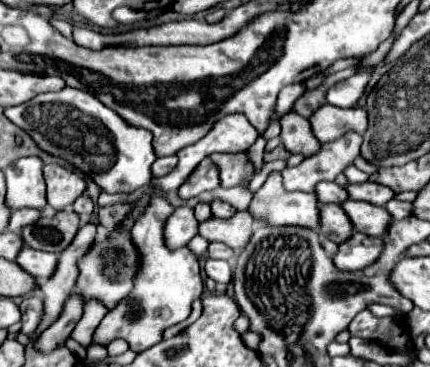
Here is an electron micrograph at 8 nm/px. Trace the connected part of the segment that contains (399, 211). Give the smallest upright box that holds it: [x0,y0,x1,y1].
[384,200,412,218]

